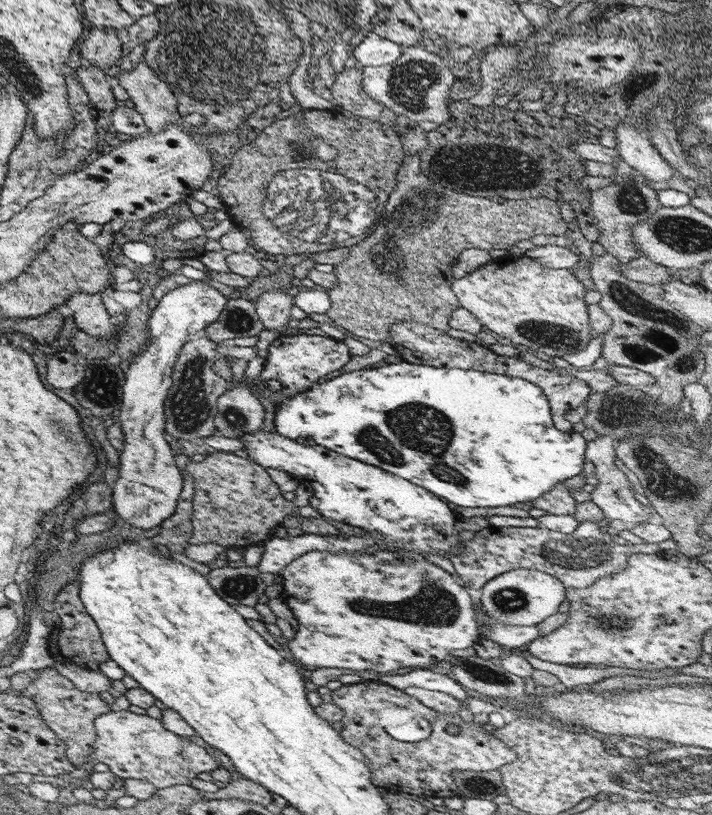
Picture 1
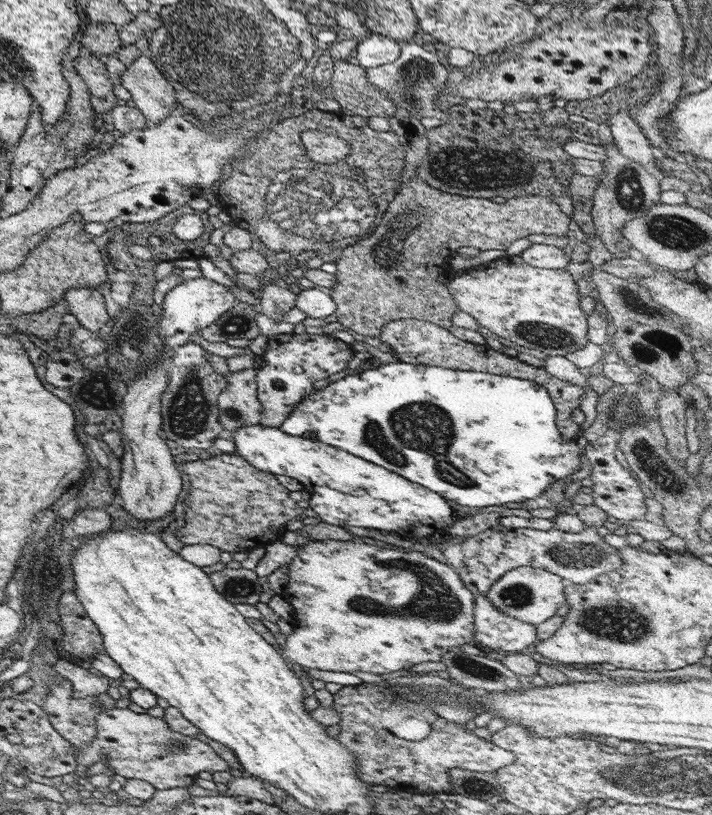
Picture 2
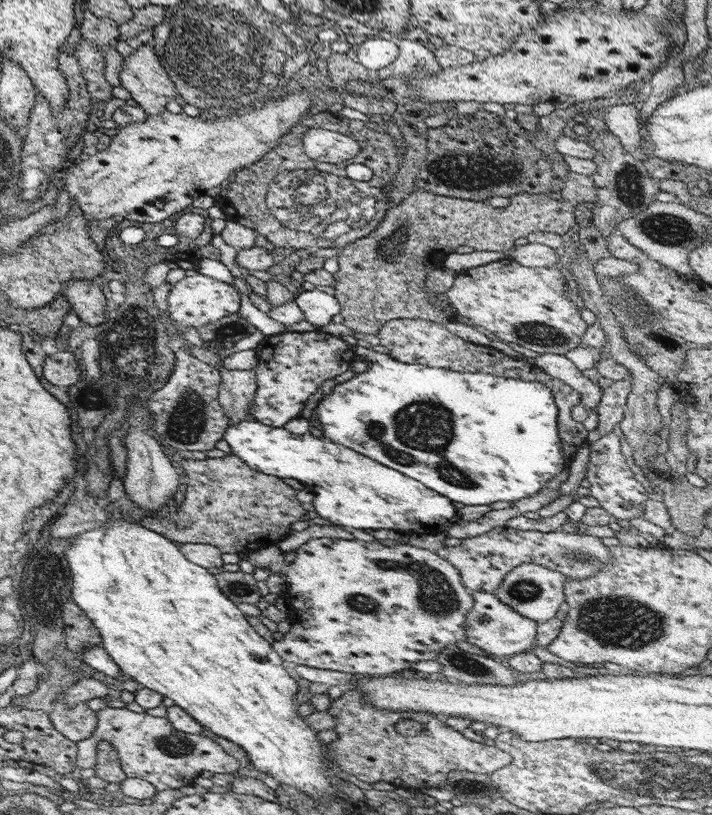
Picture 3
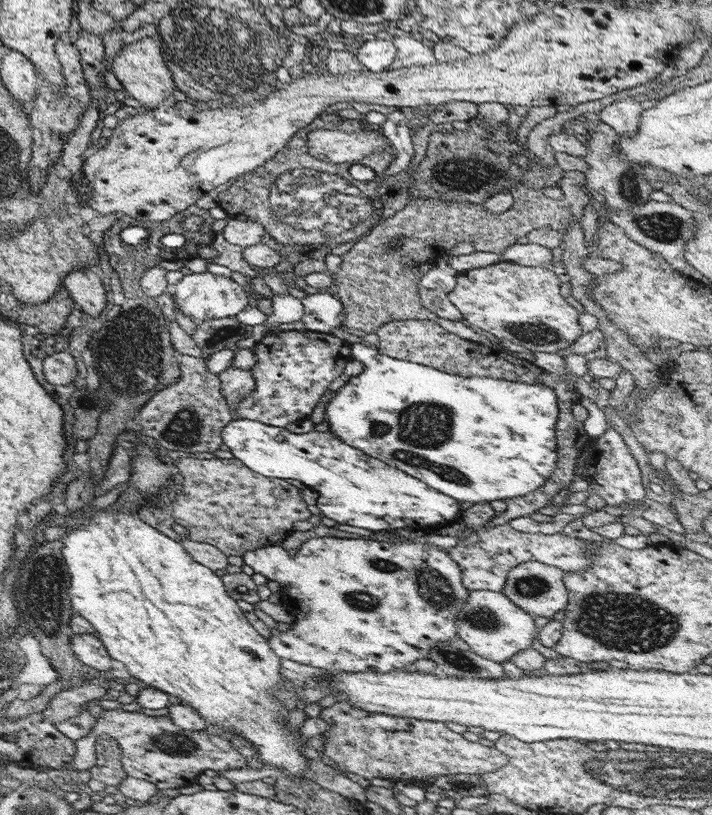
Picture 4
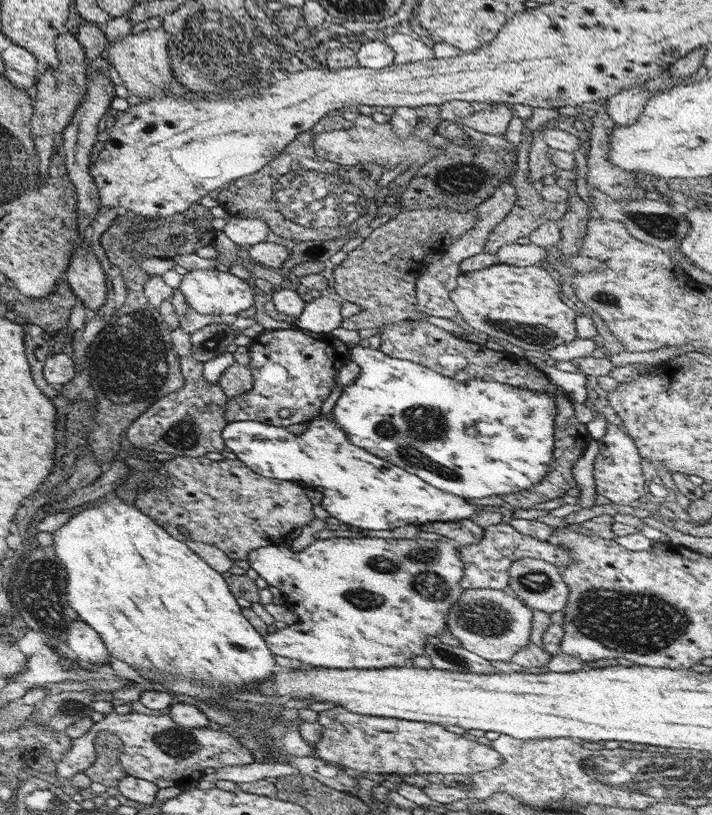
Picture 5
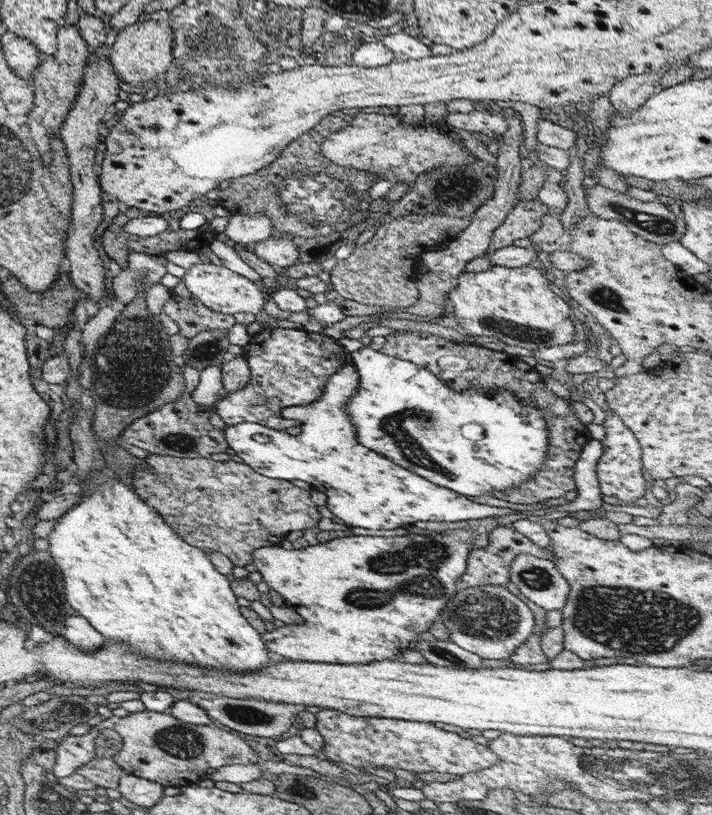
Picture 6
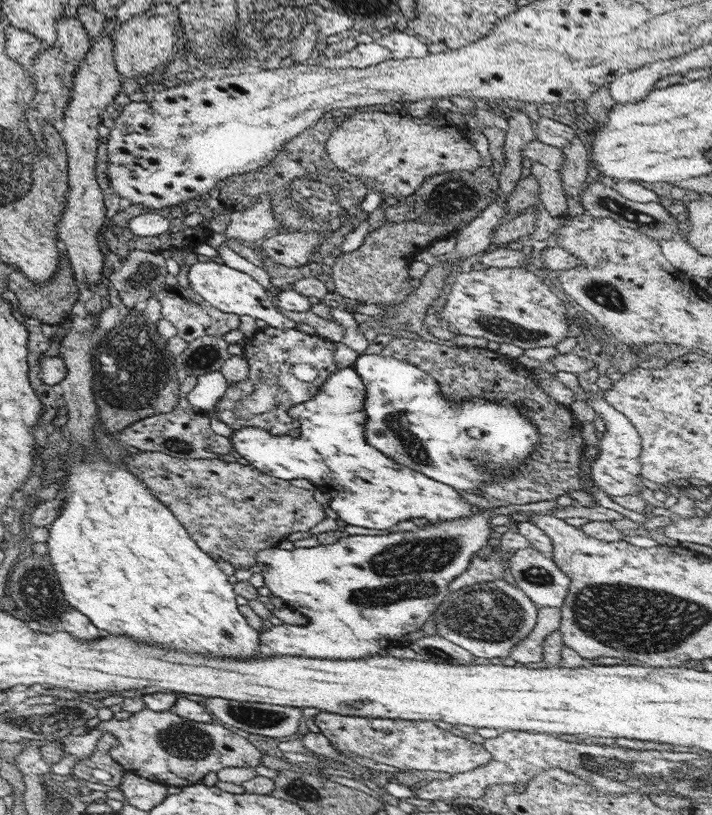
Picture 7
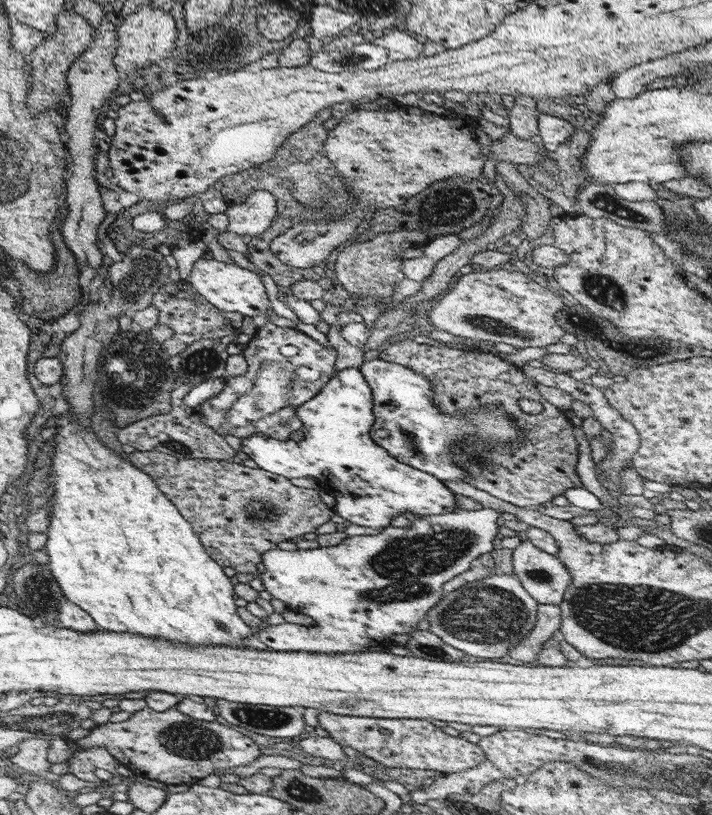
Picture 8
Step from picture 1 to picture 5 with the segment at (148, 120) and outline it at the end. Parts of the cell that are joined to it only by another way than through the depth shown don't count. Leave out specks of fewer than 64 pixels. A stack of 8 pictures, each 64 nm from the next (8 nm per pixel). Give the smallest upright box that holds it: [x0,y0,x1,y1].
[103,27,171,100]

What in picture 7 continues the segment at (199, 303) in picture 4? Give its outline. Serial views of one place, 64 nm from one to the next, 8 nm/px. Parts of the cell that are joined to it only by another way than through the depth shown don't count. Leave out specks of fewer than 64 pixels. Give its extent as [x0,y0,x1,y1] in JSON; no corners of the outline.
[187,261,295,329]

